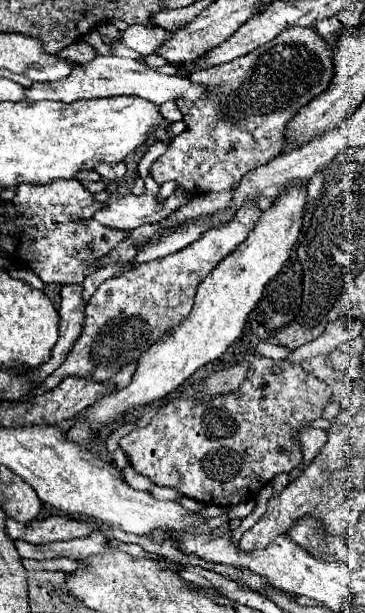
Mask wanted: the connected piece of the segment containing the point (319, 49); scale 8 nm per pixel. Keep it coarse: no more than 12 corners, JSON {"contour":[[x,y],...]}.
{"contour":[[292,27],[192,71],[220,91],[176,105],[188,129],[160,185],[230,191],[280,155],[328,89],[332,47]]}

